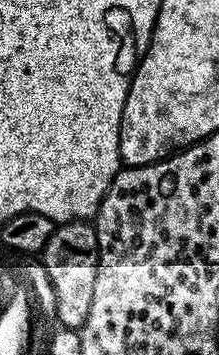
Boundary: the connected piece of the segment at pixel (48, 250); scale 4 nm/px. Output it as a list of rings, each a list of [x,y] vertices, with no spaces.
[[[88,221],[60,223],[53,236],[40,251],[39,261],[49,273],[53,284],[55,319],[60,327],[76,330],[83,326],[93,300],[94,281],[97,276],[99,245],[95,227]]]

